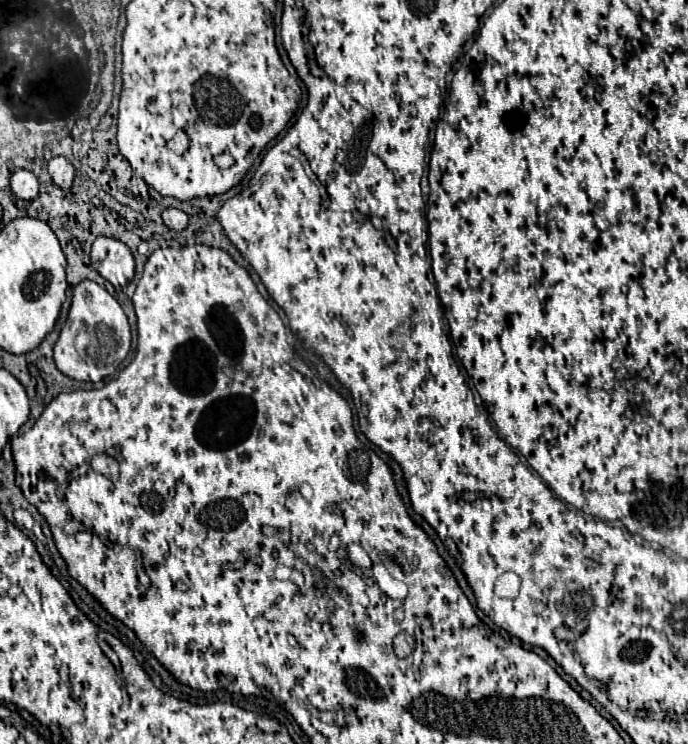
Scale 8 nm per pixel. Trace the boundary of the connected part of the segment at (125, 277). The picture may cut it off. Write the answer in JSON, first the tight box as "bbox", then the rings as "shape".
{"bbox":[90,237,134,287],"shape":[[[98,237],[92,243],[90,261],[92,261],[92,267],[114,287],[124,287],[134,277],[132,253],[118,239]]]}

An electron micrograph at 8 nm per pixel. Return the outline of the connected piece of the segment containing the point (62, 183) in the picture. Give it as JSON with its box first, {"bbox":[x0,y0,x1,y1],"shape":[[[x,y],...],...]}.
{"bbox":[48,157,74,189],"shape":[[[54,157],[48,163],[48,173],[52,175],[54,183],[62,189],[70,189],[72,179],[74,179],[74,167],[66,157]]]}

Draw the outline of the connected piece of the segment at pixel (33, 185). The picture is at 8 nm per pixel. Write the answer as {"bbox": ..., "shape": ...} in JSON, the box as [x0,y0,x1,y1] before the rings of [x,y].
{"bbox":[10,169,40,201],"shape":[[[18,169],[10,177],[10,187],[12,187],[12,193],[16,197],[20,197],[24,201],[30,201],[30,199],[36,199],[38,197],[40,181],[38,181],[38,177],[32,171]]]}

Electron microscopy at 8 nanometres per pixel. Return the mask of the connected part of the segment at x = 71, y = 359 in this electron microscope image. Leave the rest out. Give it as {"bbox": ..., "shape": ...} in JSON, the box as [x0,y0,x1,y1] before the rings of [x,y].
{"bbox":[54,281,130,383],"shape":[[[82,281],[74,287],[68,319],[54,345],[56,367],[76,381],[100,383],[110,377],[130,351],[130,325],[118,301],[98,283]]]}

